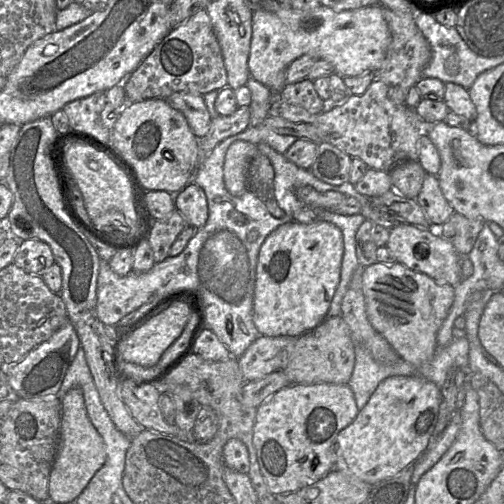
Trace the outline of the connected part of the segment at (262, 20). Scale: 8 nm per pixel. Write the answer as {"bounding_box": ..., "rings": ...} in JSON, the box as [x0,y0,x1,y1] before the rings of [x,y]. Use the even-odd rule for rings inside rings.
{"bounding_box":[248,5,391,93],"rings":[[[323,5],[308,11],[292,7],[277,12],[255,11],[248,69],[250,77],[279,93],[286,85],[287,68],[303,55],[330,62],[335,73],[342,77],[359,76],[381,68],[390,41],[391,35],[381,5],[345,11],[334,11]]]}

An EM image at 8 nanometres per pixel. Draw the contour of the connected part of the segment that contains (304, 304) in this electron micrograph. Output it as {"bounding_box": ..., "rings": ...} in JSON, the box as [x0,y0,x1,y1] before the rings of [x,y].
{"bounding_box":[253,219,344,337],"rings":[[[319,219],[312,224],[292,221],[273,231],[262,245],[256,268],[253,321],[263,336],[300,337],[317,328],[326,318],[341,279],[344,239],[334,224]]]}

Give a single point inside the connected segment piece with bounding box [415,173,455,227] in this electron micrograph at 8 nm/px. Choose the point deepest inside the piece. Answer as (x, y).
(438, 210)

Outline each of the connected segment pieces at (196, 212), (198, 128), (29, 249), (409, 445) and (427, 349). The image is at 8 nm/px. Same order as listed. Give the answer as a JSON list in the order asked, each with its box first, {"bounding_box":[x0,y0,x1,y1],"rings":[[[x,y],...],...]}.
[{"bounding_box":[174,182,208,229],"rings":[[[190,182],[174,195],[175,208],[183,215],[188,225],[195,229],[202,228],[208,219],[208,203],[204,190]]]},{"bounding_box":[167,92,212,139],"rings":[[[176,92],[169,96],[167,101],[171,106],[183,113],[197,139],[207,134],[212,118],[203,100],[203,95]]]},{"bounding_box":[13,239,55,276],"rings":[[[27,239],[20,242],[13,262],[30,274],[42,276],[55,260],[46,242],[40,239]]]},{"bounding_box":[335,375,441,485],"rings":[[[419,375],[386,378],[355,419],[336,436],[335,469],[370,485],[394,477],[425,452],[437,421],[441,400],[441,389]]]},{"bounding_box":[363,263,454,367],"rings":[[[400,263],[371,264],[364,269],[363,291],[368,319],[392,348],[409,364],[421,367],[429,362],[438,348],[437,334],[454,301],[454,286],[441,283],[428,275],[413,271]]]}]

